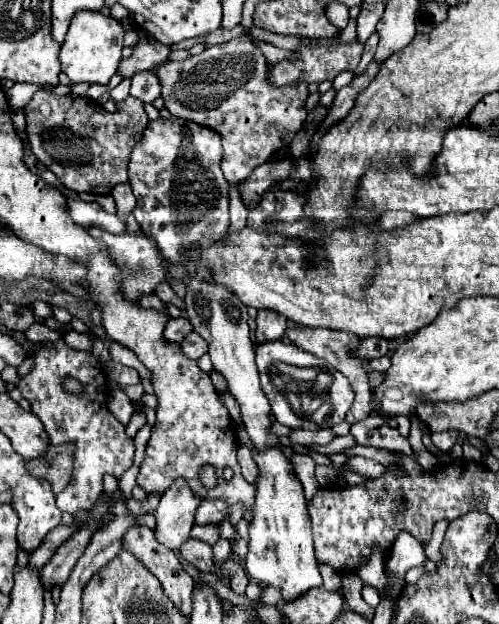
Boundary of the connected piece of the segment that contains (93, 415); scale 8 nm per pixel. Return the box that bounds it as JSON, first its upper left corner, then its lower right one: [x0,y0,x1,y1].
[17,339,133,513]

